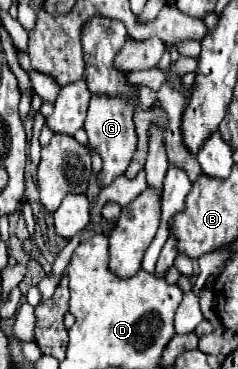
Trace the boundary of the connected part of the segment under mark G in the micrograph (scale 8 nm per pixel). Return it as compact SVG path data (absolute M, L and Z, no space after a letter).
M138 87L136 89L136 99L130 95L120 95L120 97L110 97L110 95L94 95L90 99L88 107L88 117L84 121L84 131L88 135L88 143L94 147L94 151L102 157L104 167L102 173L98 175L98 185L106 187L110 185L116 177L124 175L126 167L130 165L130 159L136 151L136 131L134 131L134 113L136 109L150 109L156 103L156 91L150 87Z

